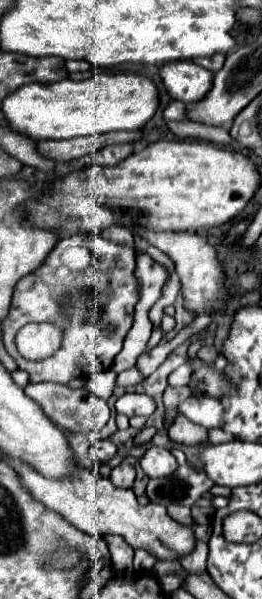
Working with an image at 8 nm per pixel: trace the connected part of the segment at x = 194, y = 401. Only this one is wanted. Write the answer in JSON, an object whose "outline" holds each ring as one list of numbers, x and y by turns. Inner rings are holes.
{"outline":[[191,397,183,403,179,403,177,413,189,417,193,423,203,425,207,429,211,427,221,427,221,415,223,415,223,405,221,401,213,397]]}

